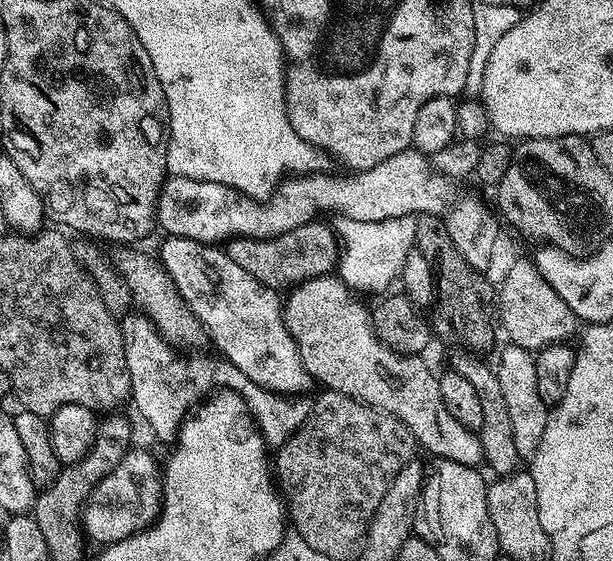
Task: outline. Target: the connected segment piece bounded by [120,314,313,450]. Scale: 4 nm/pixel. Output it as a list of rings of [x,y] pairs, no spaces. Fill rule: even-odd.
[[[125,315],[120,320],[122,342],[126,346],[126,370],[130,370],[132,383],[130,400],[133,405],[136,403],[141,418],[162,443],[171,445],[175,441],[180,425],[184,423],[190,410],[195,409],[213,391],[211,388],[215,384],[215,388],[236,392],[244,399],[248,415],[259,428],[260,436],[269,449],[281,448],[304,425],[306,418],[310,418],[313,401],[307,400],[307,395],[296,394],[289,398],[279,392],[266,390],[258,386],[258,382],[246,378],[246,374],[238,370],[238,366],[215,355],[183,360],[180,357],[183,355],[161,338],[147,316],[132,315]]]

